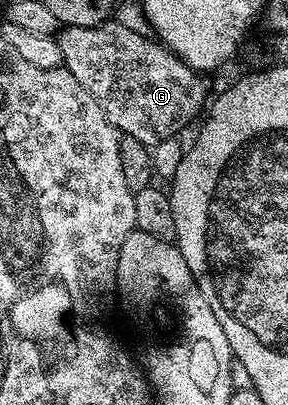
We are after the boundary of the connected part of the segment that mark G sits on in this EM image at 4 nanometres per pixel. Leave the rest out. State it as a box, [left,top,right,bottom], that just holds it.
[56,21,210,149]

